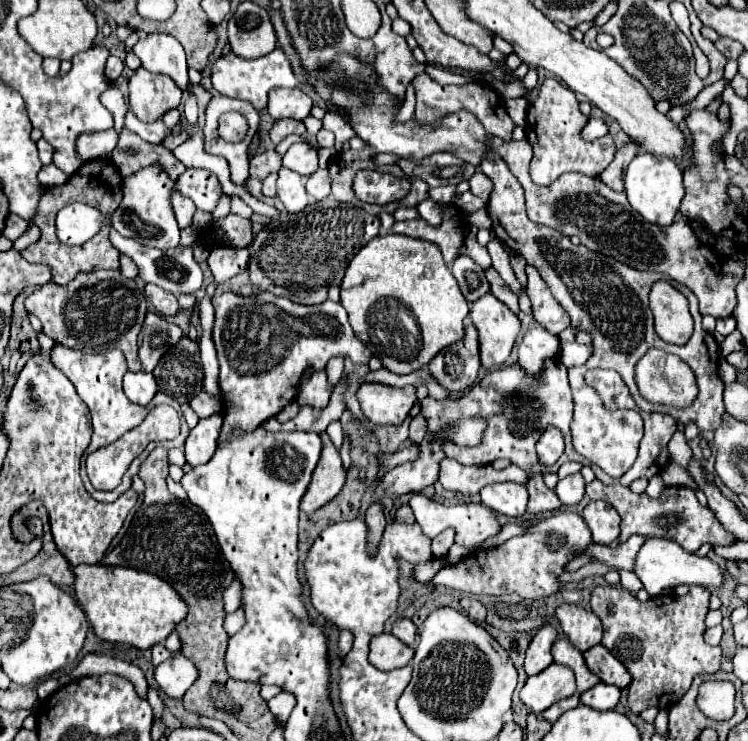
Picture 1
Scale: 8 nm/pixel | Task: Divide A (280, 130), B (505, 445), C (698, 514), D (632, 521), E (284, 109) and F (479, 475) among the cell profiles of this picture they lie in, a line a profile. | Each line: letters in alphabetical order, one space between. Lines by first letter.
A
B
C D
E
F

